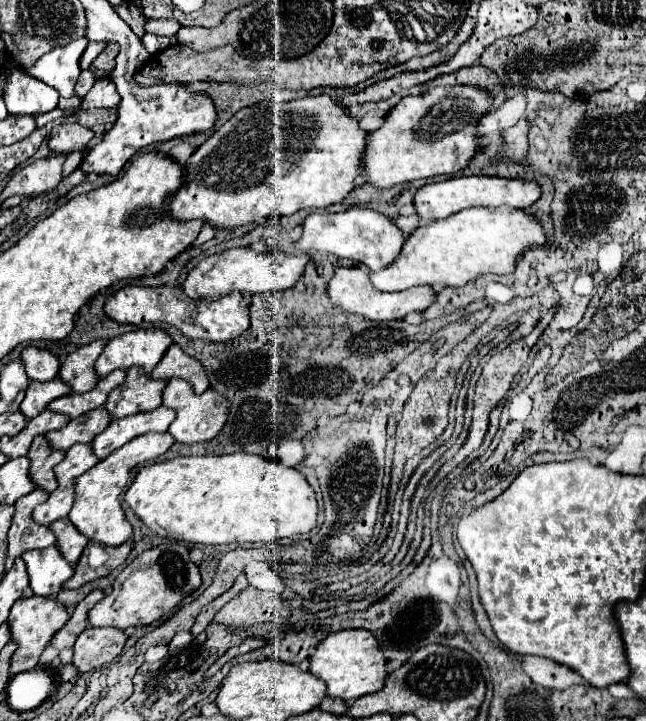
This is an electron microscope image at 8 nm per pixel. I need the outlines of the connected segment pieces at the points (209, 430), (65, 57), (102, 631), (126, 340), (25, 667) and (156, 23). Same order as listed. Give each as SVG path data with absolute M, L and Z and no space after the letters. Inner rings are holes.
M171 379L167 383L163 393L163 405L165 407L169 405L171 409L177 411L177 419L171 423L169 433L177 443L189 443L189 445L215 439L223 431L225 423L229 421L229 407L231 407L227 397L223 397L213 389L207 389L203 395L195 395L191 383L187 383L185 379Z
M77 39L65 47L57 47L37 59L37 63L31 69L25 69L25 75L41 79L43 83L55 87L61 97L73 97L75 95L75 83L81 73L79 59L81 51L87 47L87 39Z
M87 627L75 641L73 665L79 669L79 673L105 667L119 657L125 641L127 633L123 629Z
M157 327L123 333L107 343L101 357L97 359L95 369L101 377L115 369L129 369L133 365L139 365L145 369L145 373L149 373L157 367L171 343L173 339Z
M21 597L15 601L15 605L11 607L9 613L9 627L11 627L11 639L17 641L19 649L15 651L13 659L11 659L11 677L15 677L17 673L29 671L33 667L39 665L39 657L43 653L43 649L49 645L49 641L53 639L53 635L69 621L69 613L67 607L55 599L49 597Z
M151 19L147 23L147 31L155 35L175 35L181 29L181 23L175 19Z

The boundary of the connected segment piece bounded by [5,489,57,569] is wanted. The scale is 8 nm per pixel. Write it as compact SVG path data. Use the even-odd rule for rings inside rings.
M35 489L29 495L17 499L13 525L9 529L9 553L7 553L7 563L5 563L7 569L11 569L15 557L23 555L25 551L43 549L43 547L49 547L49 545L57 543L57 537L53 535L53 531L49 527L35 525L35 521L31 517L33 509L39 503L47 501L47 497L49 497L49 493L45 493L41 489Z

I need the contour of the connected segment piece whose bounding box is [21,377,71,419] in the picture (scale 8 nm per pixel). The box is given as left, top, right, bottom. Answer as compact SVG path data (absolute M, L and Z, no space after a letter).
M55 377L53 381L47 381L47 383L41 383L41 381L31 381L29 383L29 389L25 393L25 399L21 403L21 413L27 417L27 419L33 419L37 417L41 411L47 409L47 405L57 399L57 397L63 397L63 395L69 395L71 393L71 385L61 381L59 377Z

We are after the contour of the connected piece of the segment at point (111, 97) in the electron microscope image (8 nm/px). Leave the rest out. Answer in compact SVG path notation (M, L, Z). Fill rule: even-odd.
M99 79L81 101L81 107L75 110L73 114L77 114L82 109L91 109L91 107L109 107L109 109L113 107L113 109L117 109L119 101L121 99L115 83L111 79Z

